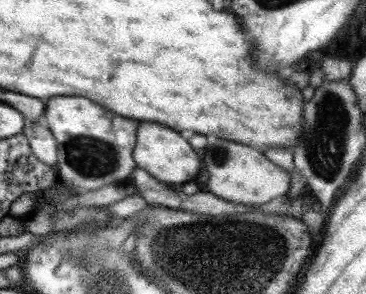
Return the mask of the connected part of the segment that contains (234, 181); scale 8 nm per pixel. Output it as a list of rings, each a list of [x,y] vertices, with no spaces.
[[[218,139],[216,145],[204,153],[202,163],[208,171],[208,183],[206,183],[208,191],[220,199],[226,199],[232,203],[262,205],[276,197],[282,197],[290,189],[291,174],[284,173],[280,167],[276,167],[272,161],[268,161],[260,151],[246,147],[246,145]]]

